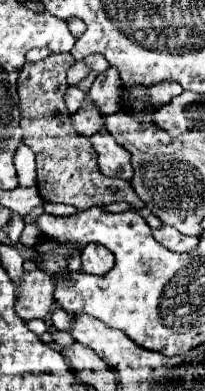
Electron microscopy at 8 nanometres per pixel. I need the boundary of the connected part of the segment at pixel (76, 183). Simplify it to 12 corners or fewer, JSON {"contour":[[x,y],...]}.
{"contour":[[74,58],[18,74],[22,142],[38,192],[76,210],[128,202],[130,182],[100,174],[64,102]]}

